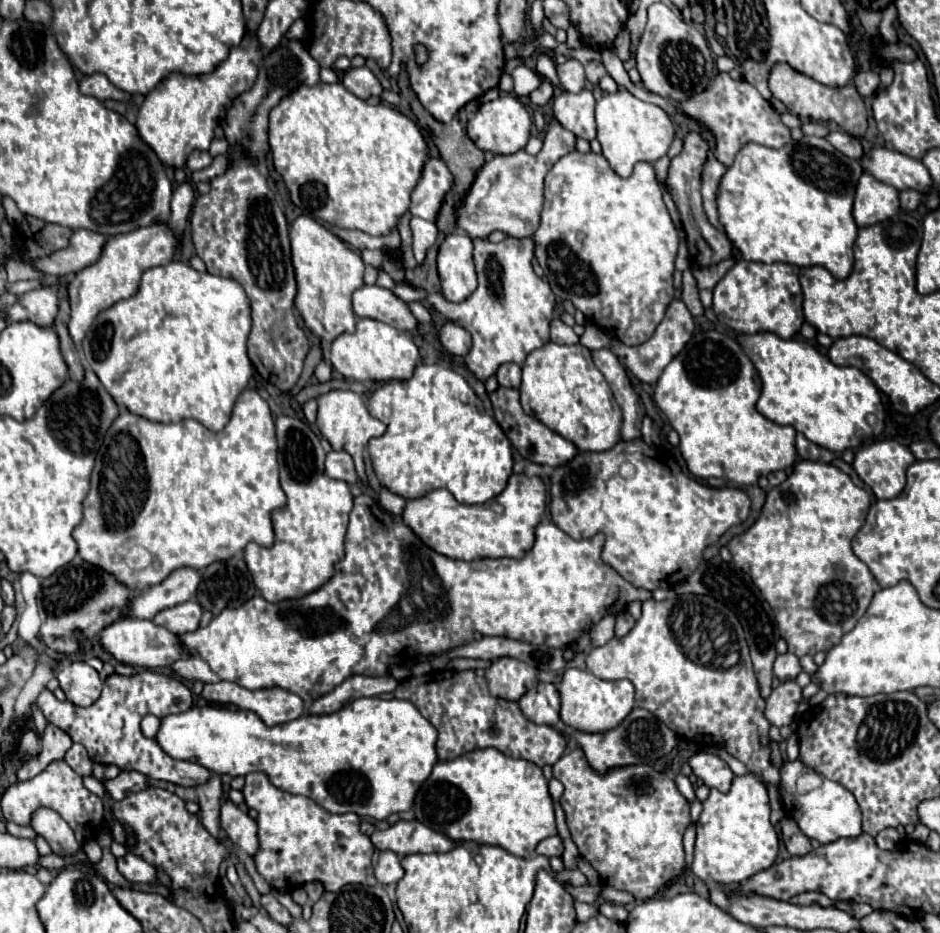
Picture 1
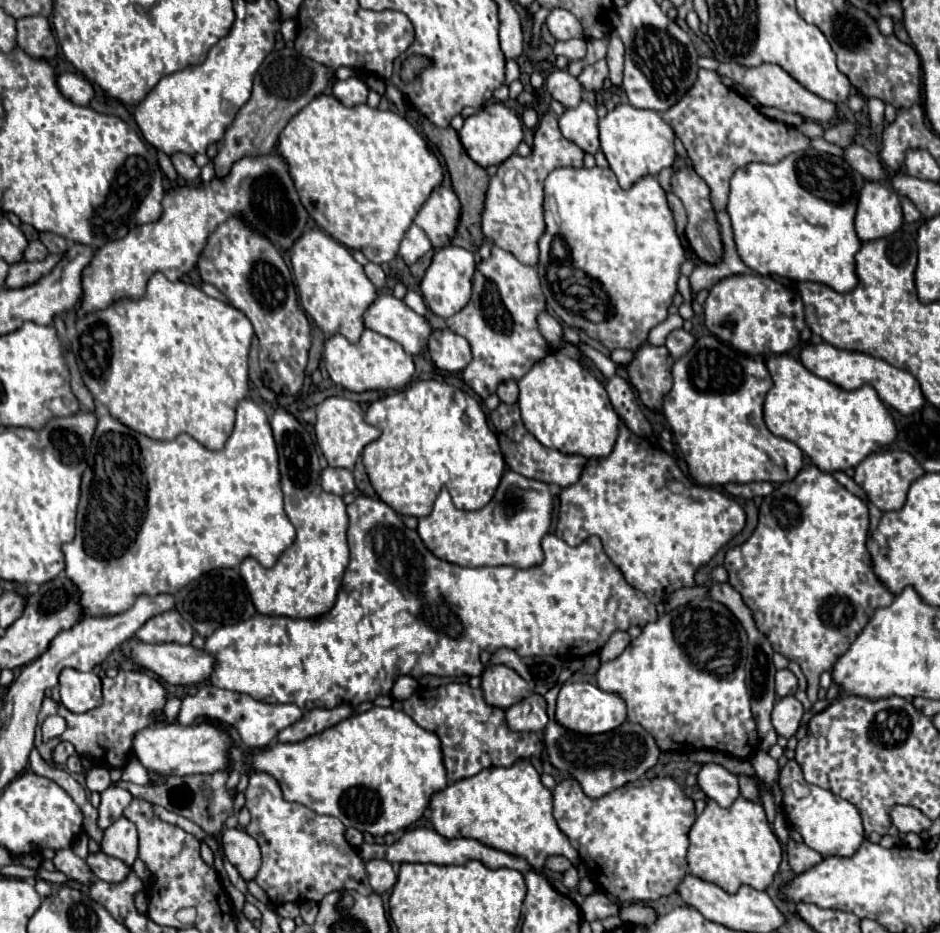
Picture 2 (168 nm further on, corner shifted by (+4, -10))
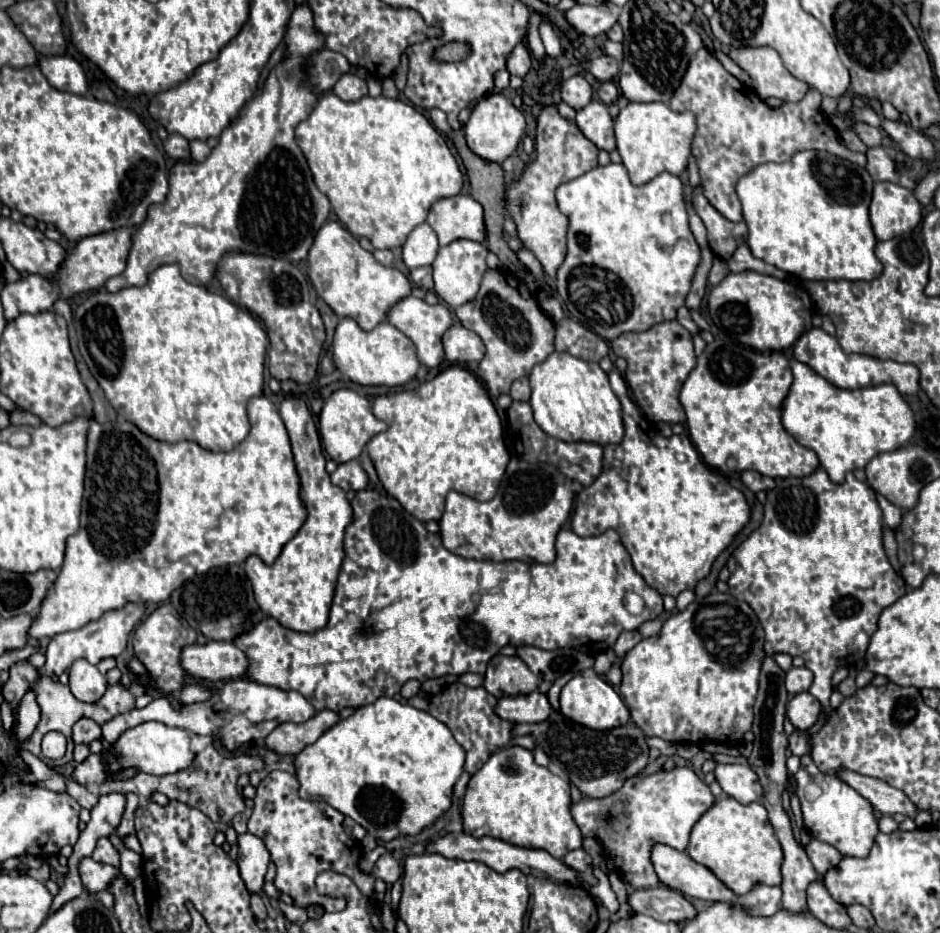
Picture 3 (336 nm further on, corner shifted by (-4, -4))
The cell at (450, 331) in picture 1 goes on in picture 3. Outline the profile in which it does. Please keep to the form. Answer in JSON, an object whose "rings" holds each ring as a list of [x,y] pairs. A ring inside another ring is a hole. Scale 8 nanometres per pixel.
{"rings":[[[460,323],[452,325],[444,337],[442,337],[442,343],[444,343],[444,351],[446,351],[446,359],[450,363],[470,363],[470,361],[480,361],[486,353],[484,345],[482,345],[482,339],[462,327]]]}

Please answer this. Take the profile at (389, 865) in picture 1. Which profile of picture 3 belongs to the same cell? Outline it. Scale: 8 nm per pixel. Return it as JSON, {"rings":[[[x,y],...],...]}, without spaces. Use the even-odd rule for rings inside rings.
{"rings":[[[384,853],[374,865],[374,877],[384,879],[386,883],[396,883],[400,879],[400,865],[392,853]]]}

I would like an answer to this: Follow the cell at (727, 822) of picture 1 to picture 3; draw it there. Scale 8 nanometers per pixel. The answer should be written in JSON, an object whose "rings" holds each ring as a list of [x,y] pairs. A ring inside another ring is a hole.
{"rings":[[[732,797],[718,799],[694,825],[686,853],[708,867],[734,895],[746,895],[756,885],[780,885],[782,847],[762,803],[742,805]]]}

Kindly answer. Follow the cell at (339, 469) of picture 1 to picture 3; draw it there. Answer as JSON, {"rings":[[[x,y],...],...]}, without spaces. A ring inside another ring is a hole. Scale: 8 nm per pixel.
{"rings":[[[346,461],[332,473],[332,483],[344,491],[360,491],[368,485],[368,475],[358,461]]]}

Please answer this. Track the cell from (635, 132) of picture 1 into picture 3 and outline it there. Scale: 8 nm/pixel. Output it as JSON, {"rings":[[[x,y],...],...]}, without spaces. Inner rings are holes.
{"rings":[[[628,103],[614,121],[616,145],[634,185],[652,181],[662,171],[680,175],[688,167],[690,145],[696,133],[696,117],[690,111],[676,113],[664,103]]]}

